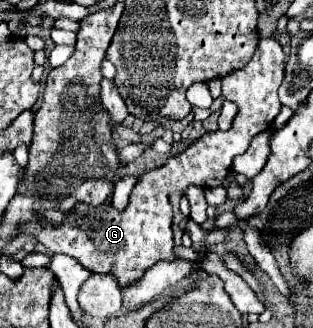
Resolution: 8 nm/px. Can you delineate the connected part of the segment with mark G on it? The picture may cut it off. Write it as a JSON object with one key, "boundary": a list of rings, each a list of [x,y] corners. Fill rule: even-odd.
{"boundary":[[[260,39],[256,53],[246,63],[246,67],[230,71],[226,77],[222,77],[222,96],[240,107],[232,127],[228,131],[206,133],[184,153],[170,157],[166,165],[144,173],[144,177],[134,185],[124,211],[114,209],[112,203],[104,203],[102,207],[96,207],[96,211],[84,209],[84,215],[72,215],[60,225],[52,225],[50,221],[32,221],[20,223],[18,229],[36,235],[38,241],[44,243],[52,253],[64,253],[78,259],[78,263],[92,273],[114,273],[120,287],[142,277],[142,271],[146,271],[154,263],[162,259],[174,259],[172,207],[168,201],[170,191],[186,191],[188,185],[222,185],[228,171],[232,171],[232,159],[248,149],[254,135],[258,135],[260,131],[268,131],[272,121],[280,113],[278,87],[284,79],[284,61],[284,49],[276,39]]]}

